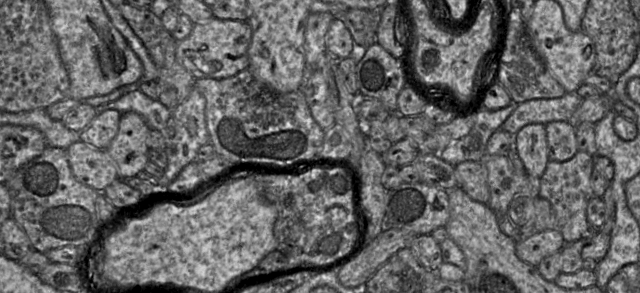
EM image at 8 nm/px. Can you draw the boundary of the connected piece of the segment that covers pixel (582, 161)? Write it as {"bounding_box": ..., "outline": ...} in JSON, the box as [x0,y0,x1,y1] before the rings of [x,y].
{"bounding_box":[540,151,599,244],"outline":[[[578,151],[574,157],[564,162],[549,160],[545,172],[540,177],[540,195],[547,199],[555,212],[556,228],[563,235],[566,244],[596,235],[599,229],[593,227],[586,216],[590,199],[595,196],[591,186],[594,157]]]}

